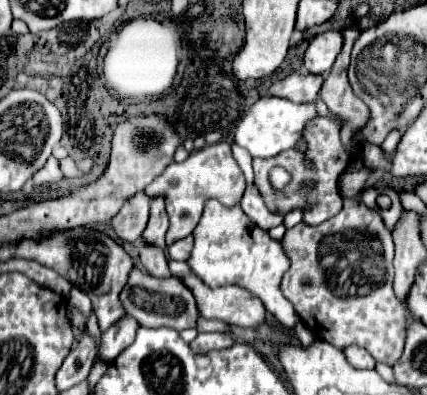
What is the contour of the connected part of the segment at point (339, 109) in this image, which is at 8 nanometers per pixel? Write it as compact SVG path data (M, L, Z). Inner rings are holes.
M347 28L343 32L343 50L339 52L327 80L321 86L319 98L329 106L329 110L337 116L341 116L345 122L353 122L353 130L361 128L363 122L369 118L367 106L353 94L349 80L347 80L347 66L349 66L349 56L355 38L359 36L359 30Z

